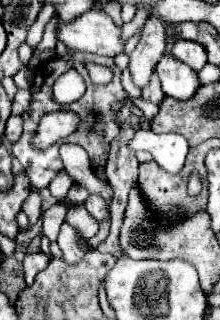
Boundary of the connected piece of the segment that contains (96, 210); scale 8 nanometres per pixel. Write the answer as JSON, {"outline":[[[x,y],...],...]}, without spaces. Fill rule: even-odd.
{"outline":[[[90,194],[84,202],[86,210],[90,212],[90,216],[96,220],[96,222],[104,222],[108,220],[108,208],[106,208],[106,202],[98,196],[98,194]]]}

